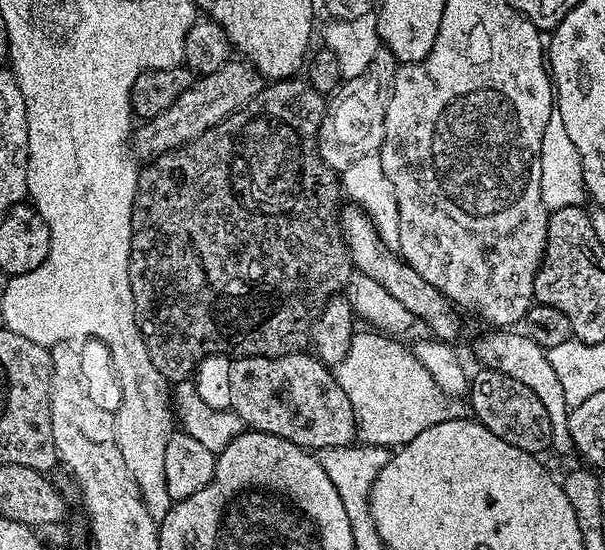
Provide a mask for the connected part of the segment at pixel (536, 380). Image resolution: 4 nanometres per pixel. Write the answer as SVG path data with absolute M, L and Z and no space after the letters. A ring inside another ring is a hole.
M496 330L479 340L476 346L476 356L480 360L479 365L494 370L500 370L501 373L508 374L516 378L532 390L544 405L544 410L548 414L550 422L550 442L553 451L558 451L562 456L574 456L576 449L572 442L570 433L570 405L564 398L564 388L560 383L560 378L556 375L556 370L552 369L552 364L547 351L536 342L532 342L527 336L523 336L516 330Z

